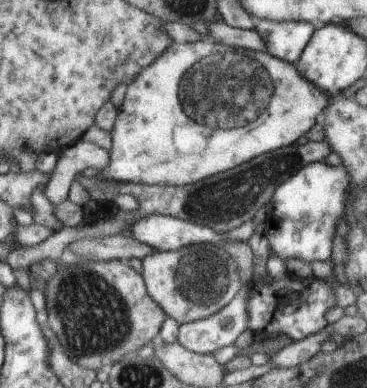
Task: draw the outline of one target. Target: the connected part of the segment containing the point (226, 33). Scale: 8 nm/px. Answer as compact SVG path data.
M219 19L212 21L206 27L207 36L204 37L205 39L217 40L228 47L247 48L247 50L265 53L265 44L261 42L261 38L254 28L251 30L231 28Z

